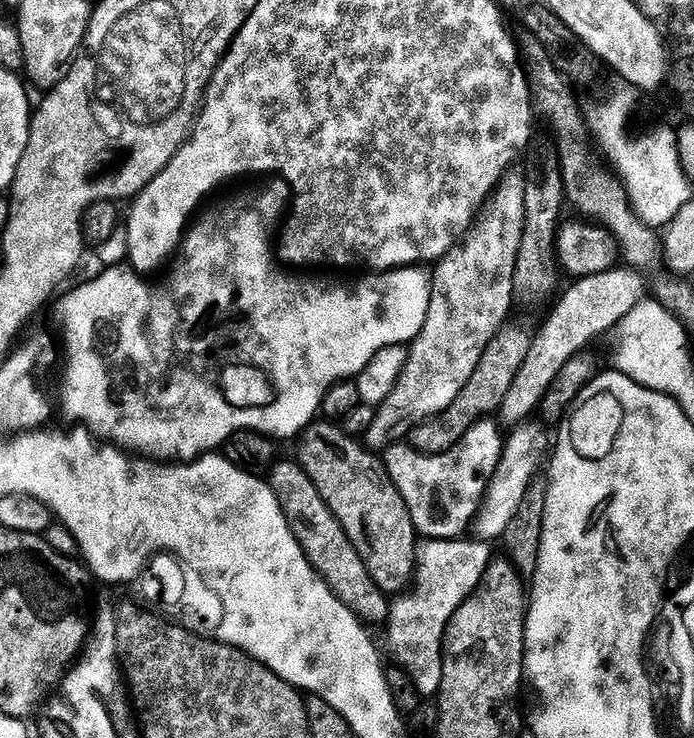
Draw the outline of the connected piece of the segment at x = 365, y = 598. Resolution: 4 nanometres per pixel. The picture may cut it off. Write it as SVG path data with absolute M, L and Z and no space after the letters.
M307 476L294 477L290 482L290 490L301 514L306 518L296 526L297 532L304 534L300 538L300 544L304 547L303 555L324 577L327 584L332 587L332 591L340 597L340 601L347 608L351 608L369 625L382 623L388 616L389 597L377 589L365 565L364 557L350 542L342 522L338 522L338 518L322 498L322 494L318 494L314 482Z

